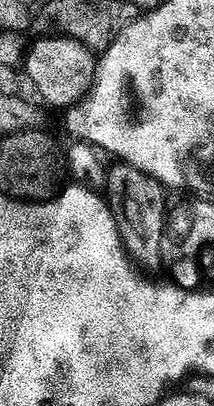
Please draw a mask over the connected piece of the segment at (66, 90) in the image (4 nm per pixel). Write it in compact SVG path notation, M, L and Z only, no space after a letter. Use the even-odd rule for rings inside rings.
M63 34L44 36L31 41L22 61L26 80L36 87L36 92L52 108L63 110L76 104L87 94L96 80L96 61L94 52L80 40L73 40ZM25 68L25 69L24 69ZM28 71L28 76L27 72Z

